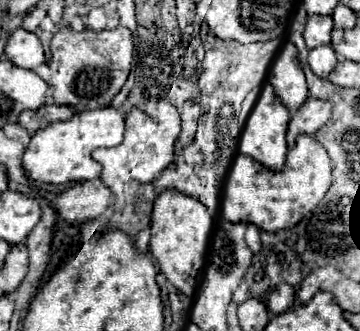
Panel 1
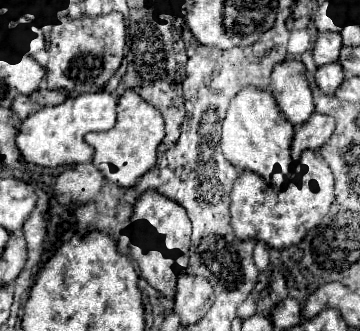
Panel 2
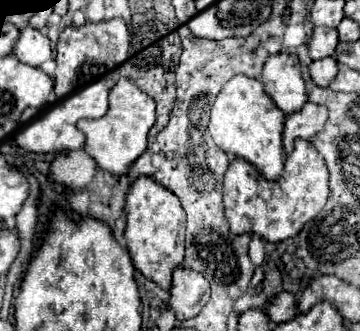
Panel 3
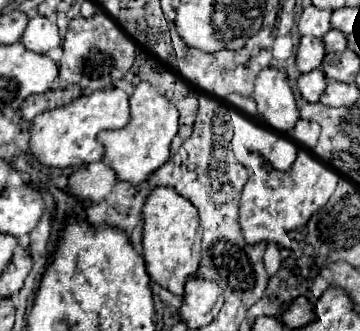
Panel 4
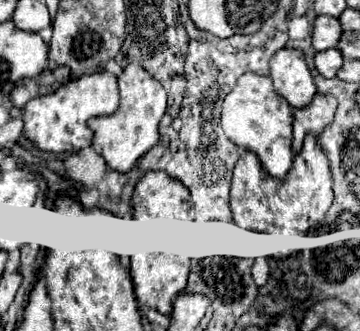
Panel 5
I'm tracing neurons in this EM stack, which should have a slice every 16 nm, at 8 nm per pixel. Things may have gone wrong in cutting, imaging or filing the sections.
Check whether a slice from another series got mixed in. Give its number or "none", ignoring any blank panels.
none

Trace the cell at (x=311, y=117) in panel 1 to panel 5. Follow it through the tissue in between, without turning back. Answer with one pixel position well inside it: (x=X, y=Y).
(x=313, y=118)

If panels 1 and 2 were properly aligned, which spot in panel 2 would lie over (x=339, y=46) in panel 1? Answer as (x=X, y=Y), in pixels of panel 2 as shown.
(x=347, y=62)

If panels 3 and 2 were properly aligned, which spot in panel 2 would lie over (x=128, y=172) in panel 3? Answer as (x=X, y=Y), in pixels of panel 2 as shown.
(x=136, y=184)

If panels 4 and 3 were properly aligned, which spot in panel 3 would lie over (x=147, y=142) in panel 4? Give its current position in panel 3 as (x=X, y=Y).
(x=125, y=132)

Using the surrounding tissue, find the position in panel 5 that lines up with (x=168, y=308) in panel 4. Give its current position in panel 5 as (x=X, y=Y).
(x=157, y=329)

